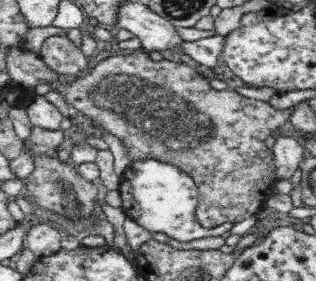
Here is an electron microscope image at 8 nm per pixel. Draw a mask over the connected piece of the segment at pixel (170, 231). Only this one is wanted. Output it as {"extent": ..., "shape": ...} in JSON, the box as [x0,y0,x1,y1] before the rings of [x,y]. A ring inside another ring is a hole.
{"extent":[117,157,235,243],"shape":[[[153,157],[131,162],[125,169],[125,174],[121,176],[117,191],[121,194],[120,208],[126,218],[135,220],[148,232],[164,233],[171,240],[189,243],[197,239],[222,237],[235,227],[235,224],[230,222],[212,229],[201,226],[196,215],[198,188],[195,181],[185,171]]]}

